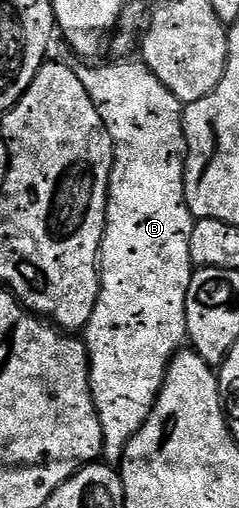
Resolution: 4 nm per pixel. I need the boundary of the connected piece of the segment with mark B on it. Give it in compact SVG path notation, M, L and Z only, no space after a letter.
M58 25L50 32L45 61L71 68L106 124L114 148L112 179L108 185L108 215L100 245L98 304L94 304L94 316L90 316L82 331L82 341L88 347L90 388L102 424L102 458L105 463L116 464L123 456L126 444L130 444L142 424L146 424L164 387L168 363L188 337L186 292L194 269L190 260L190 232L194 219L184 195L184 104L143 61L122 60L120 64L98 67L98 64L89 64L77 57Z

